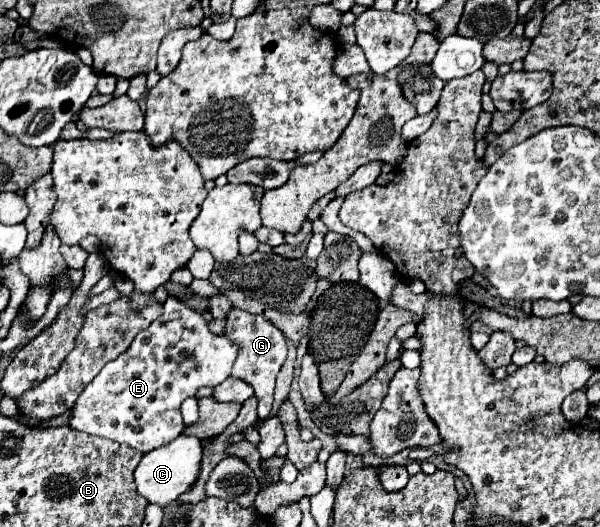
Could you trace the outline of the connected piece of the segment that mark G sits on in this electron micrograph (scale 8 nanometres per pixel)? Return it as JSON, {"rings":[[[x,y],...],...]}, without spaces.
{"rings":[[[234,308],[228,318],[226,318],[226,336],[238,344],[240,352],[238,358],[234,362],[234,370],[232,376],[240,378],[244,382],[248,382],[254,388],[254,394],[258,396],[258,418],[266,420],[270,416],[272,410],[272,402],[274,402],[274,382],[276,382],[276,374],[280,370],[280,366],[286,360],[286,338],[284,334],[270,324],[264,316],[256,316],[244,310]]]}

